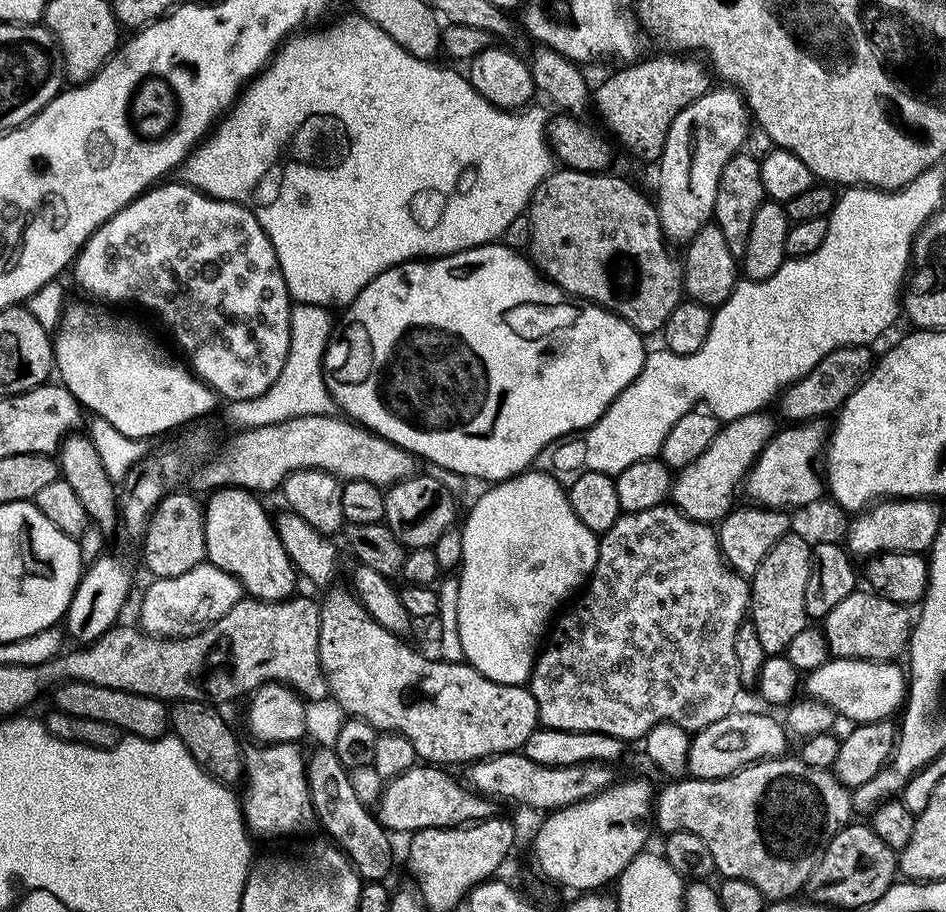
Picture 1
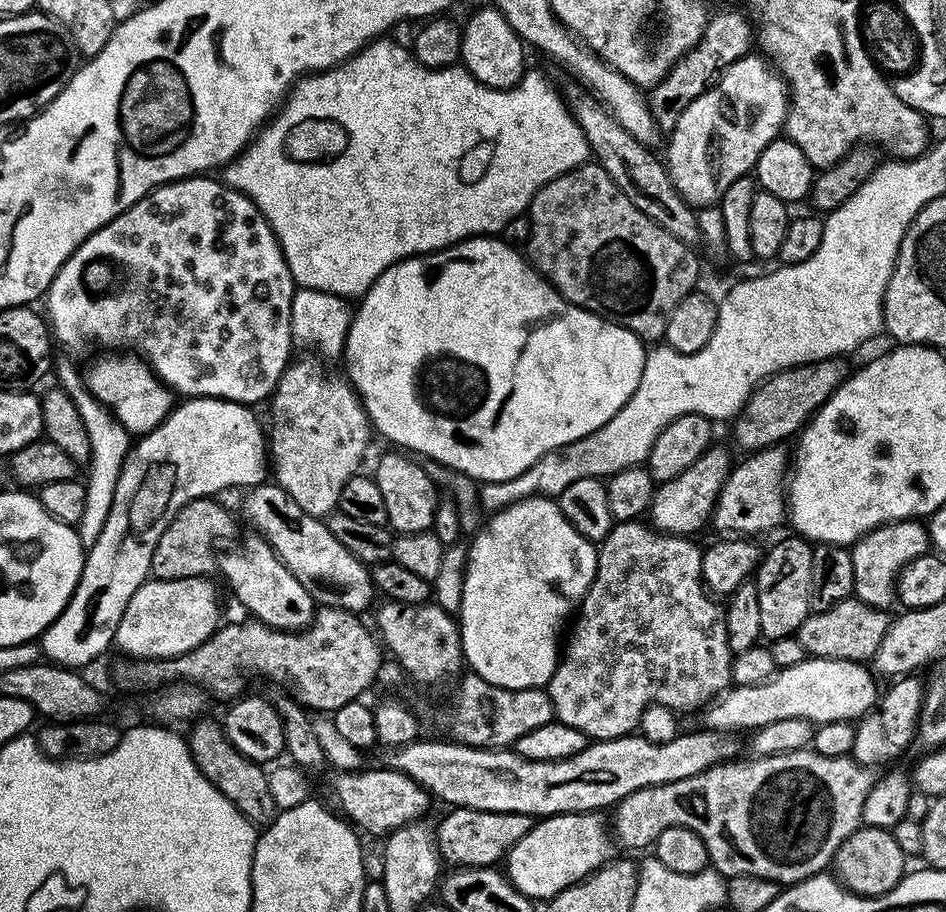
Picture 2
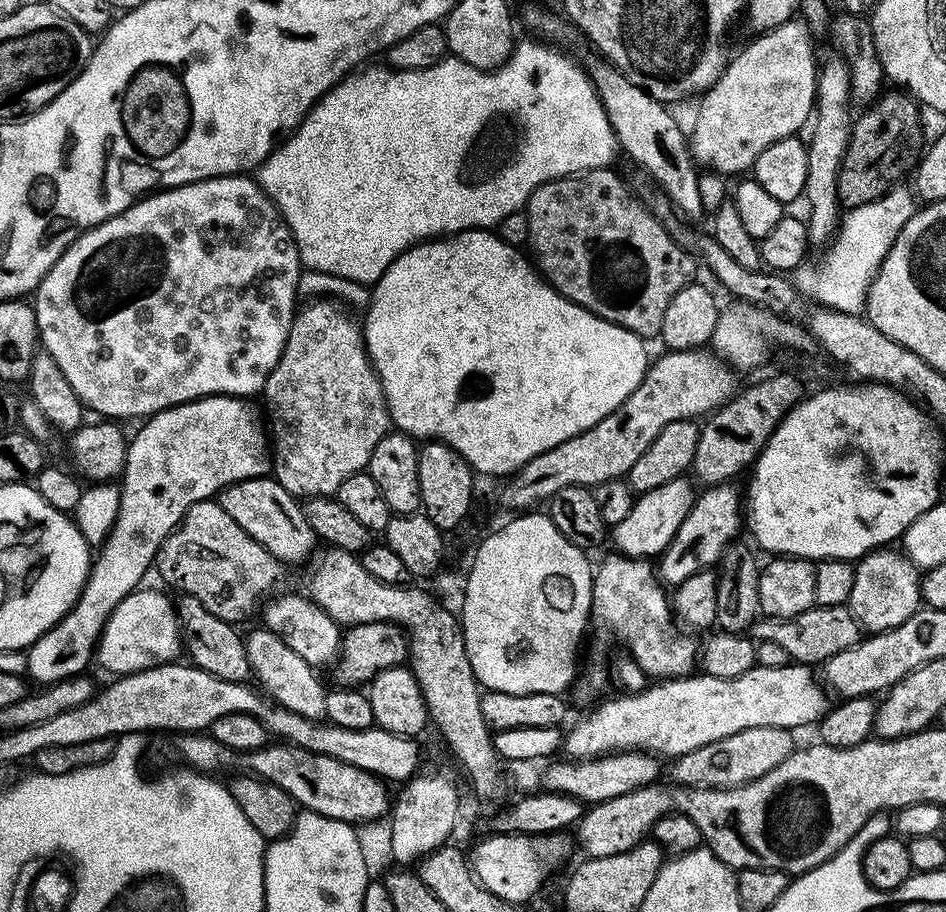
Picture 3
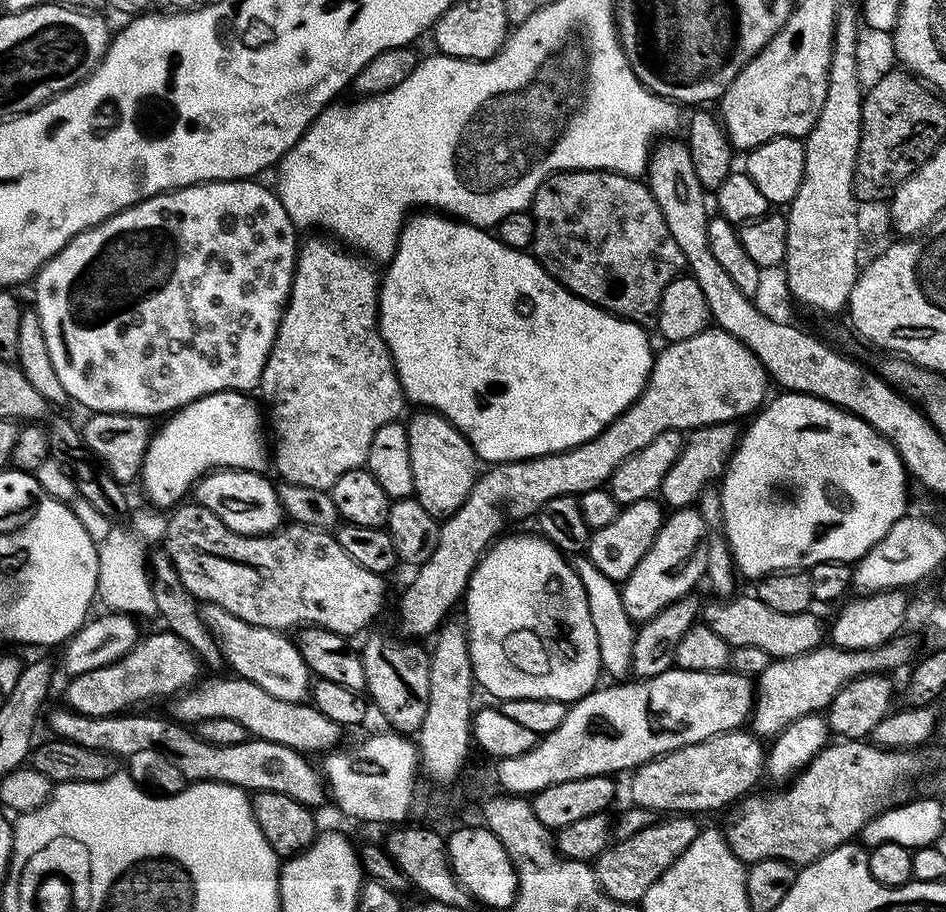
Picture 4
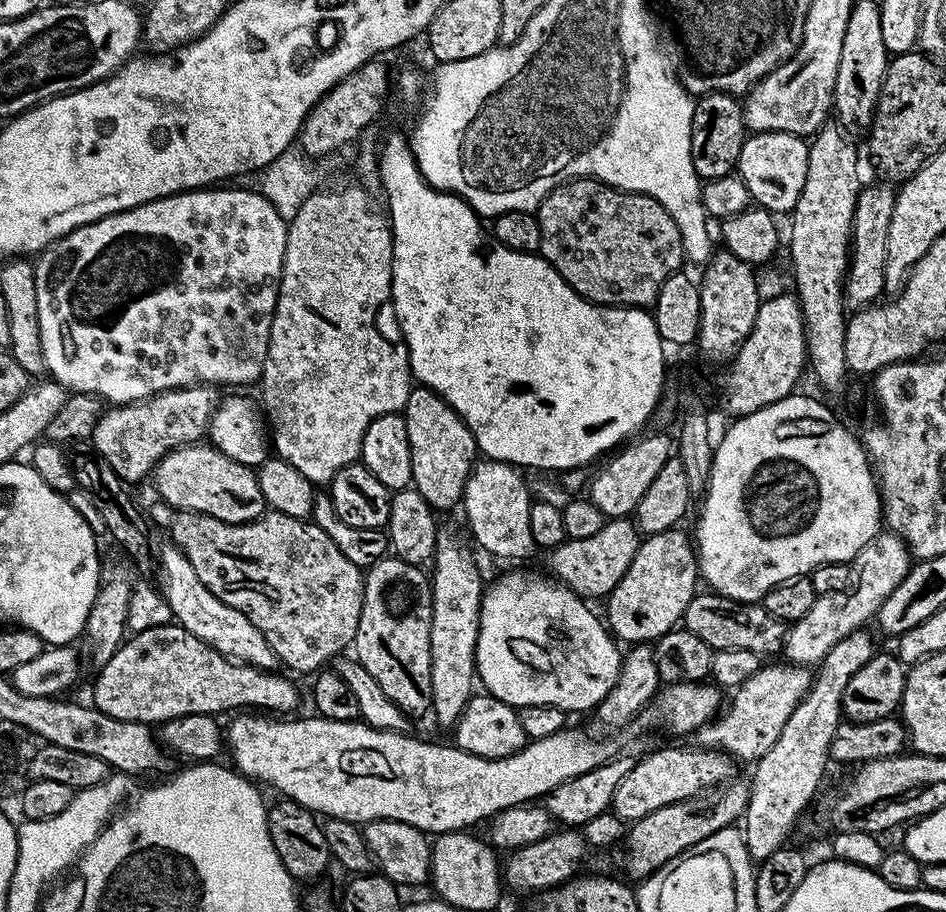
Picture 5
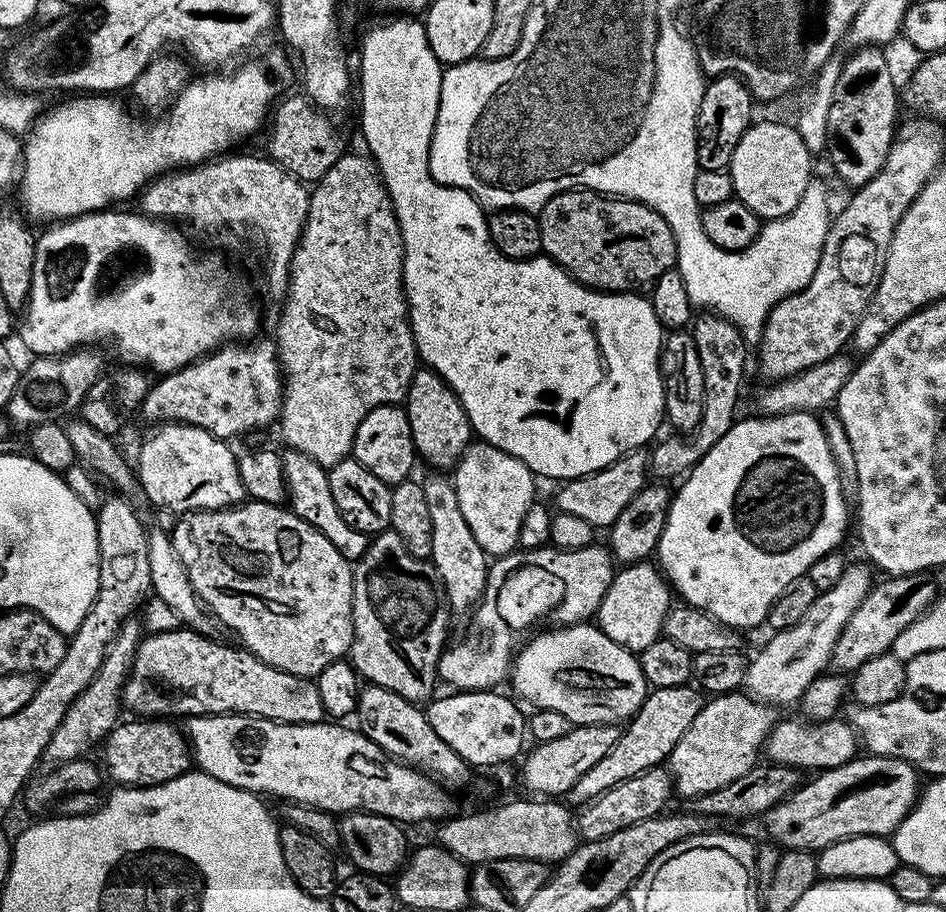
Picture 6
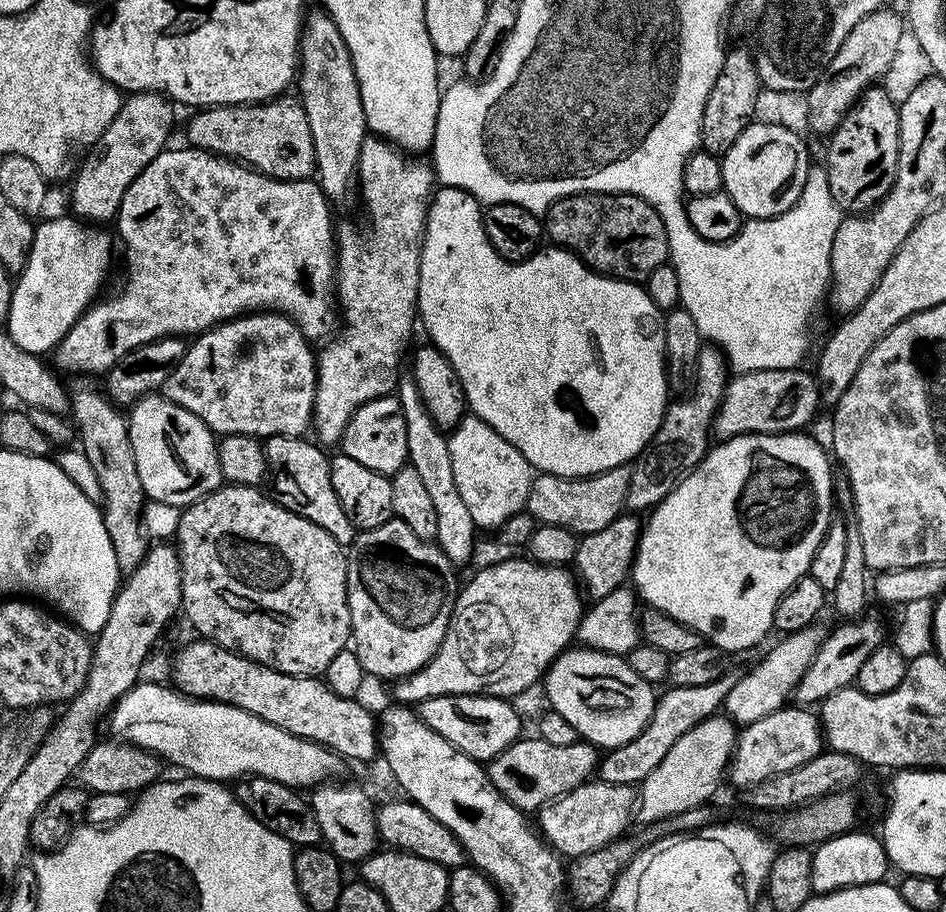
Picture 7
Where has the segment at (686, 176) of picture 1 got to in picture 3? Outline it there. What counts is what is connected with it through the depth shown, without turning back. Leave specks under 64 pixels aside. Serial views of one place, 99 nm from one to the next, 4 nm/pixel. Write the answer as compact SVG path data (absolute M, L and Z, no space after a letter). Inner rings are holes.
M793 18L777 28L771 28L769 32L759 33L752 38L756 40L750 41L737 56L735 53L729 59L716 83L703 93L692 132L690 128L692 158L701 169L718 172L728 178L735 172L744 172L747 168L749 171L766 146L787 136L797 135L801 131L799 128L809 123L816 102L818 60L816 64L816 56L812 53L812 36L807 26L803 19Z

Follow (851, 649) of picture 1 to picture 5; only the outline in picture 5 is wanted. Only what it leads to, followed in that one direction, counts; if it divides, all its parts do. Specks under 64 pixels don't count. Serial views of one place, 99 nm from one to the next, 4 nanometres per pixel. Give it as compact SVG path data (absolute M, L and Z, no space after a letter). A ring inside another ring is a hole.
M711 590L701 591L692 597L684 611L683 627L690 634L698 634L713 650L750 650L761 658L772 658L781 651L786 635L785 621L774 618L764 609L763 603L743 604Z

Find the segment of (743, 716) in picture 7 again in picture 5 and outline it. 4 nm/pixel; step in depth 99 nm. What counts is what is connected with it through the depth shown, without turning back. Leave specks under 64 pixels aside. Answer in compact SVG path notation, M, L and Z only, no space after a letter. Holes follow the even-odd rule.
M877 534L871 542L862 546L859 554L850 561L850 567L853 581L848 589L844 592L817 596L814 606L810 606L810 614L802 614L802 618L798 618L787 629L782 649L783 659L787 663L801 666L819 665L820 661L826 658L826 654L830 654L830 650L834 646L838 646L838 642L842 642L842 638L861 631L867 625L864 624L867 620L875 621L876 612L882 606L882 602L886 602L886 598L890 598L890 590L894 590L894 586L898 586L898 582L902 582L902 578L906 578L910 567L908 545L899 536Z

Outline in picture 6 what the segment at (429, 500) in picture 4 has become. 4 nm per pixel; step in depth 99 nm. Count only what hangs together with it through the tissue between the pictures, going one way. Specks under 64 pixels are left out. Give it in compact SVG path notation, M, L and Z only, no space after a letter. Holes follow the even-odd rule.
M417 367L414 378L408 387L406 397L406 411L410 418L410 434L414 438L417 457L428 464L433 464L436 470L452 470L462 458L464 451L473 443L474 433L470 422L466 418L466 410L462 402L454 394L454 390L445 382L433 368Z

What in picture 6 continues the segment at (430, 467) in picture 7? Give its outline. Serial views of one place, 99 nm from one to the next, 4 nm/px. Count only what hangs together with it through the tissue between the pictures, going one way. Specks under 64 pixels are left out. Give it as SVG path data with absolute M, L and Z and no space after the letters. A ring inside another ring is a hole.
M444 474L423 477L426 506L430 510L430 526L434 530L434 546L430 557L433 566L438 570L448 607L453 613L471 613L480 602L484 593L490 557L474 538L469 523L462 515L458 494L453 481Z

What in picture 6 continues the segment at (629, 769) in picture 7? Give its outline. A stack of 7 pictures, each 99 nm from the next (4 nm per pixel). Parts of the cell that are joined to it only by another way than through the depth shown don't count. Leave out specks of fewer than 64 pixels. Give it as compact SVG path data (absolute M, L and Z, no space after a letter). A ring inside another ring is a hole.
M683 684L669 688L652 688L635 716L627 721L618 742L610 746L610 754L606 754L606 758L601 758L595 766L590 766L590 770L586 770L586 774L582 774L582 778L578 778L574 786L570 786L567 803L583 806L606 794L606 790L618 786L618 782L626 782L626 778L634 778L646 770L661 767L674 750L674 746L678 746L678 738L686 734L690 722L698 718L698 710L702 710L704 703L705 693L696 686Z

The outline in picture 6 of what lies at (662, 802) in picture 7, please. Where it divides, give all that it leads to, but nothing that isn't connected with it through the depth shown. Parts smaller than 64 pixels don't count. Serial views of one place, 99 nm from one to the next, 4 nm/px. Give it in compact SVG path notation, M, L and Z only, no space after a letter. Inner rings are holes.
M740 690L713 695L704 703L702 710L698 710L698 718L690 722L686 734L678 738L678 746L674 746L674 750L668 755L666 767L672 777L675 795L689 798L705 796L714 790L720 790L722 786L730 786L734 778L742 778L742 774L757 767L759 760L756 759L762 756L768 735L778 722L776 712L777 709L773 705L763 700L753 700Z

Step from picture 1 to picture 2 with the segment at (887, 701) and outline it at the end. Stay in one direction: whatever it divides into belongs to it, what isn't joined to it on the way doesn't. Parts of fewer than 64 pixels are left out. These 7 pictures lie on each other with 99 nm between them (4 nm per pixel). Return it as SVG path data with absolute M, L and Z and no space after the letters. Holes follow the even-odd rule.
M813 656L798 662L798 666L779 669L775 676L771 676L769 680L761 684L732 686L728 691L721 692L711 704L707 705L703 713L705 714L704 720L708 723L705 725L718 732L732 732L740 730L736 728L755 730L762 726L770 726L770 722L782 722L782 718L802 718L813 726L839 720L856 722L876 706L878 688L876 692L875 679L877 680L877 677L863 663L854 660L827 660Z

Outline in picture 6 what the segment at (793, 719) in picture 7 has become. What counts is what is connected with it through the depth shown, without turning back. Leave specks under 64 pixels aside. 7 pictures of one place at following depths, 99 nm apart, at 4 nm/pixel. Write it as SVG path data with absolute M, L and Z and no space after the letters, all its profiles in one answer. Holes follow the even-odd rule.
M807 718L799 719L781 719L773 726L766 741L766 756L771 763L786 764L789 768L797 770L803 770L803 768L823 770L834 766L842 766L846 762L856 759L858 737L847 719L833 718L819 722L813 722Z

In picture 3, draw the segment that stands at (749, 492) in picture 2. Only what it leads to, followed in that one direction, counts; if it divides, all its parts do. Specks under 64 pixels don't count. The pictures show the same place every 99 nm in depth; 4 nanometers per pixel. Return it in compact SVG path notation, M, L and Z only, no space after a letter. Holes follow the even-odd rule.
M732 482L714 484L697 495L690 514L686 514L686 520L678 526L678 534L674 534L670 546L659 557L658 575L665 585L681 584L686 578L711 569L724 549L739 537L736 535L740 528L742 532L742 492L736 486Z

